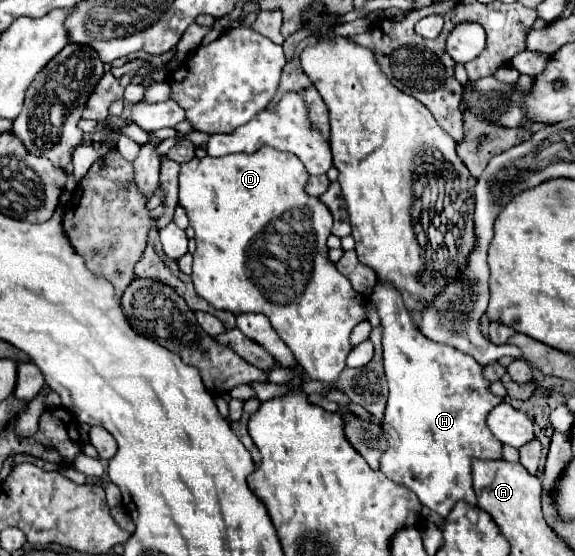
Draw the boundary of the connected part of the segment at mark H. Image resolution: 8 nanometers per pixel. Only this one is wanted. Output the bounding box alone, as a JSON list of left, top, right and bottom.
[370,284,502,518]

